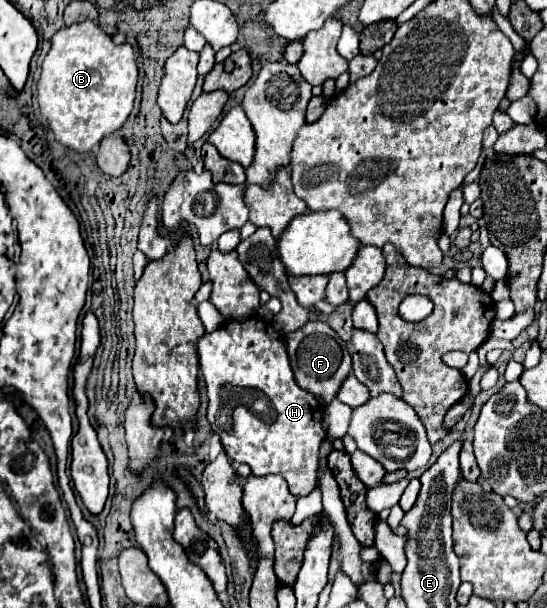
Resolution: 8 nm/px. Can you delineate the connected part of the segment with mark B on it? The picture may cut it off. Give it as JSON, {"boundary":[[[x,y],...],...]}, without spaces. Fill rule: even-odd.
{"boundary":[[[83,21],[61,27],[53,35],[37,81],[37,101],[41,115],[49,121],[61,145],[77,153],[91,153],[103,137],[123,127],[133,109],[135,87],[137,63],[133,47],[127,43],[115,45],[95,21]]]}

